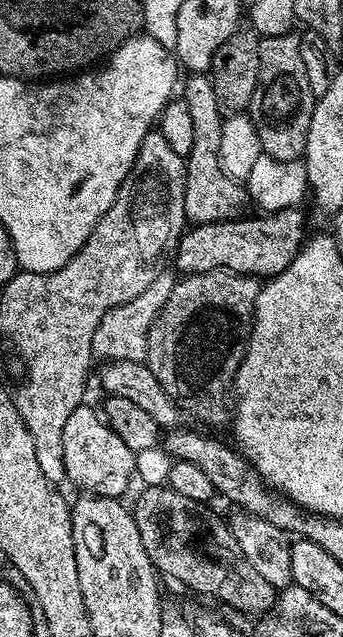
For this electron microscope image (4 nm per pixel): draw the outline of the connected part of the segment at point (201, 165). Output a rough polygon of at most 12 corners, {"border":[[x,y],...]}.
{"border":[[191,73],[181,97],[193,120],[185,157],[192,224],[238,219],[246,186],[219,164],[225,118],[210,74]]}

